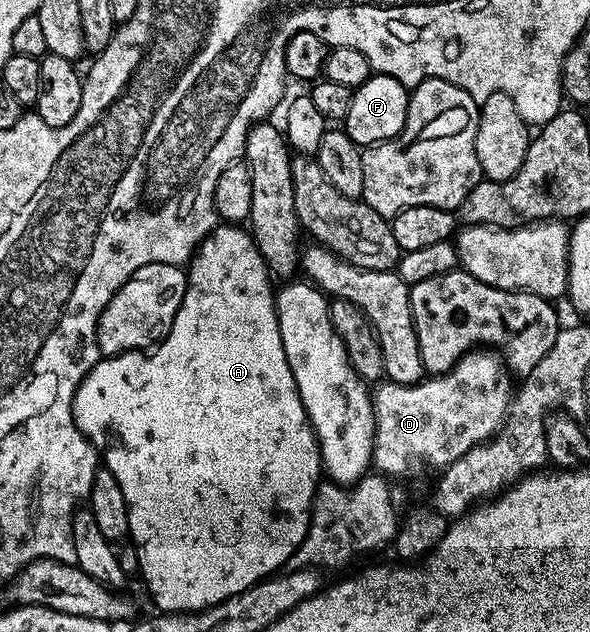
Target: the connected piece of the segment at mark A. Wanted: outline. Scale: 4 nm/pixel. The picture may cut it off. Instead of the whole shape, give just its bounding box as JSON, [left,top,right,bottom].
[72,225,322,613]

